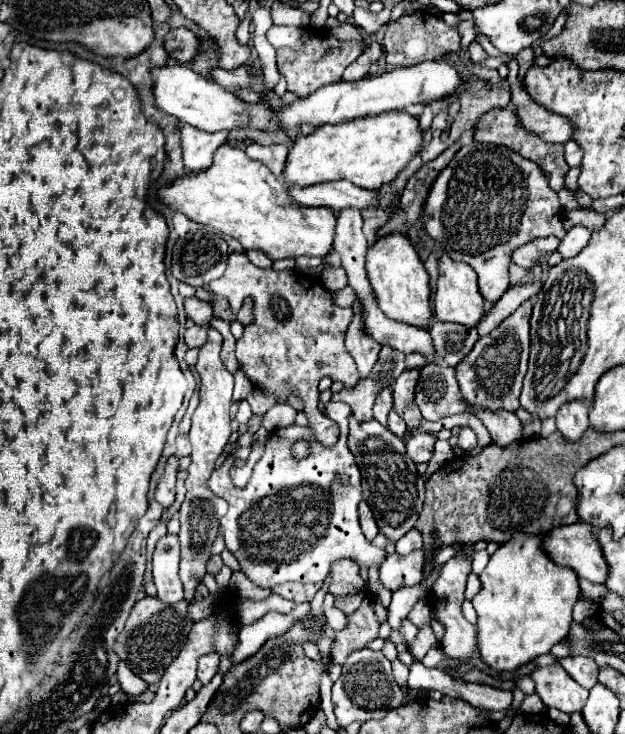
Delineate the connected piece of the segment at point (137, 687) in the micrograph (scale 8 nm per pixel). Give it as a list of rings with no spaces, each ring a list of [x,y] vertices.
[[[118,662],[118,670],[116,670],[116,678],[118,678],[118,684],[120,684],[121,690],[130,696],[138,696],[138,694],[142,694],[142,692],[148,689],[148,684],[142,680],[142,678],[138,678],[138,676],[134,676],[132,674],[132,670],[126,666],[126,662]]]

